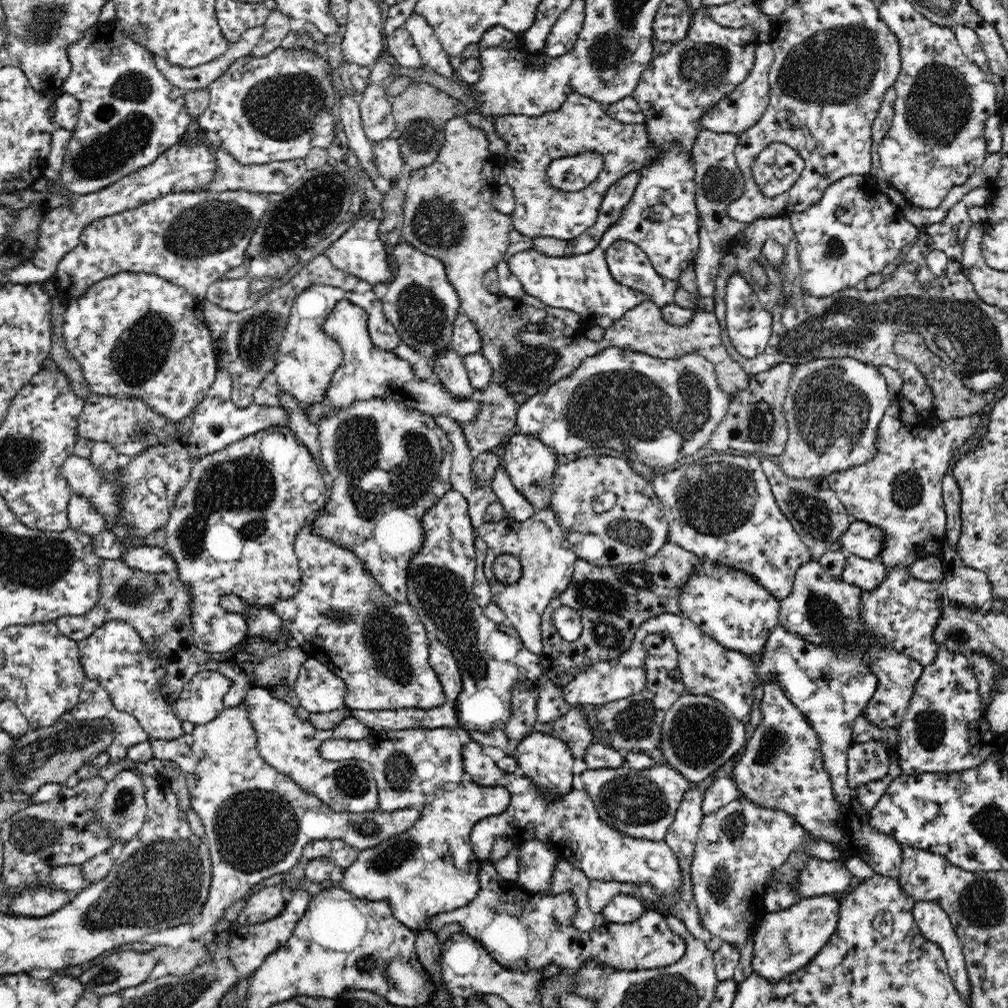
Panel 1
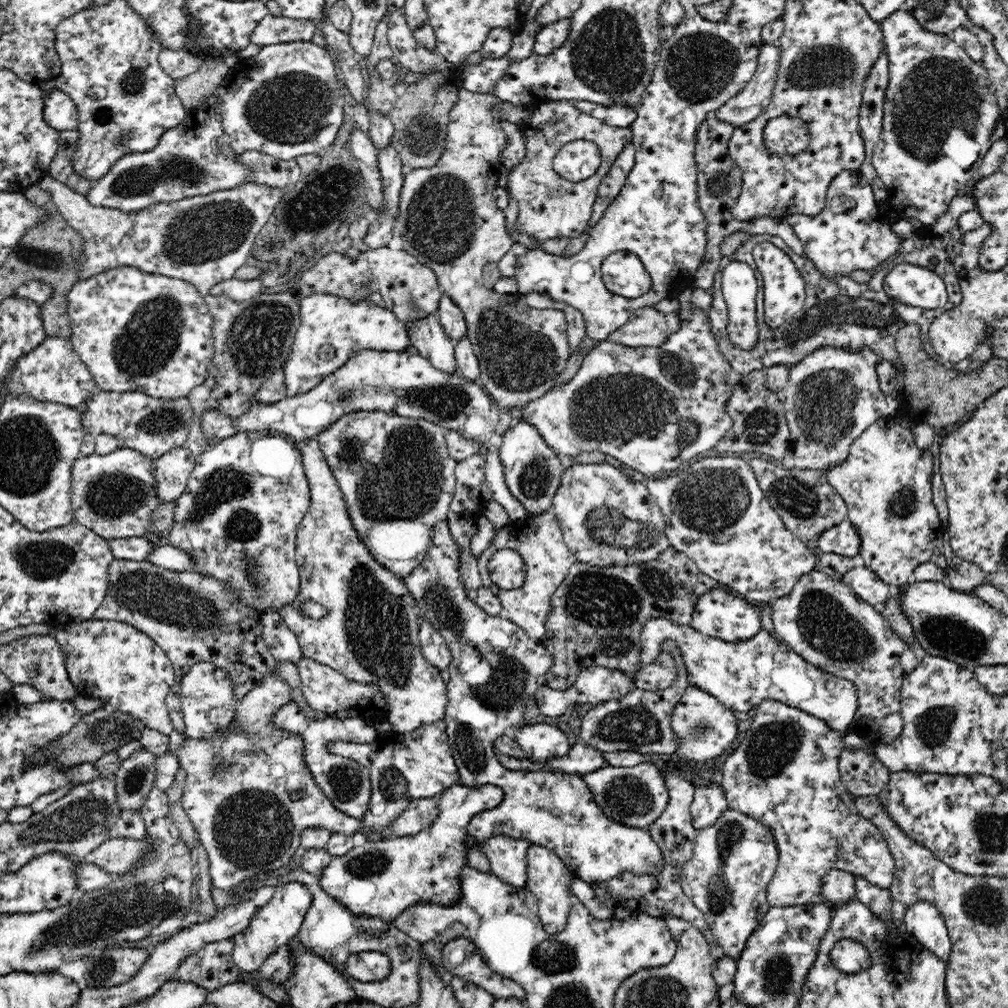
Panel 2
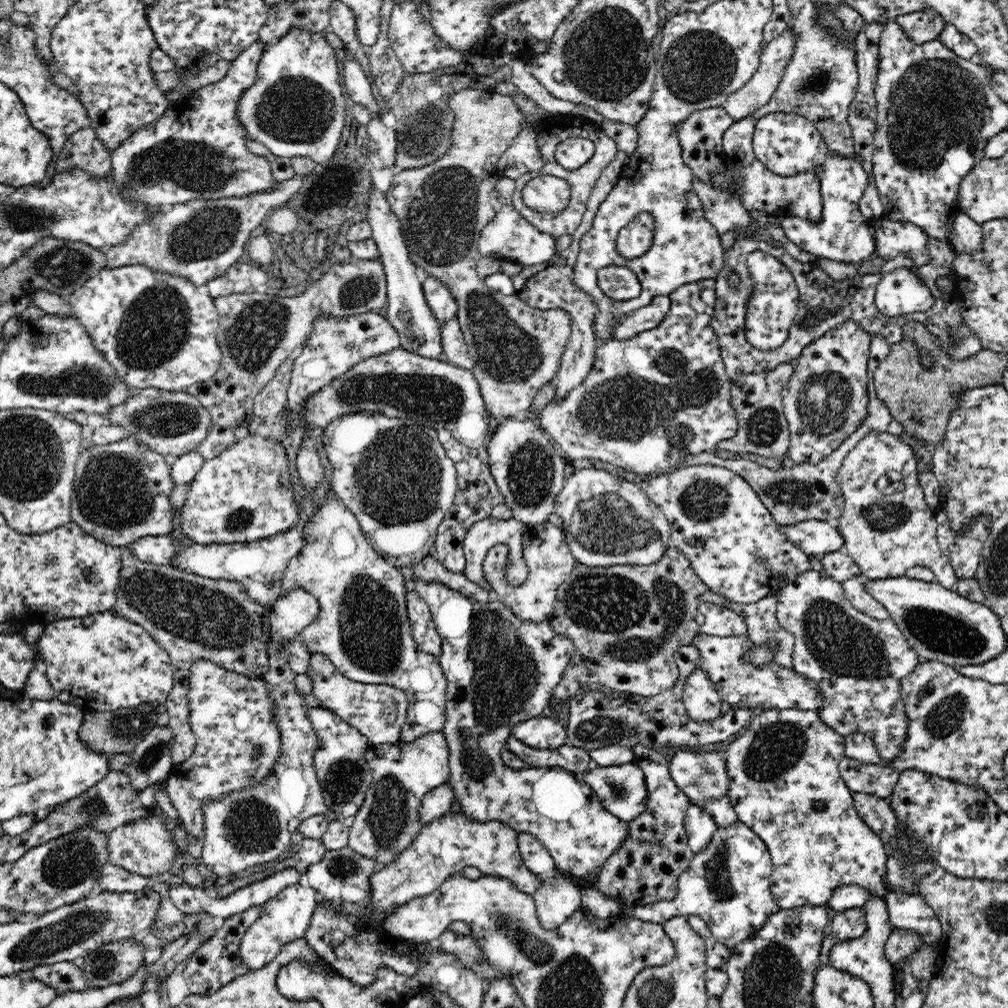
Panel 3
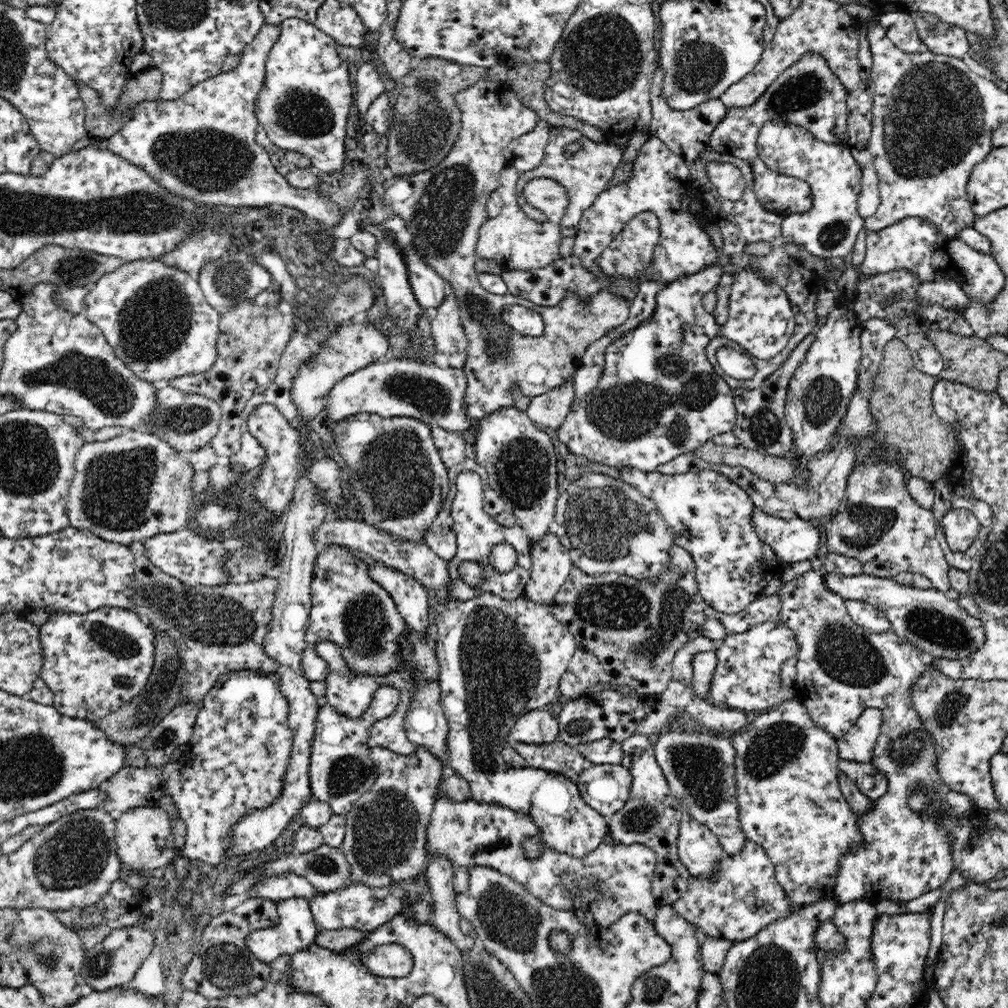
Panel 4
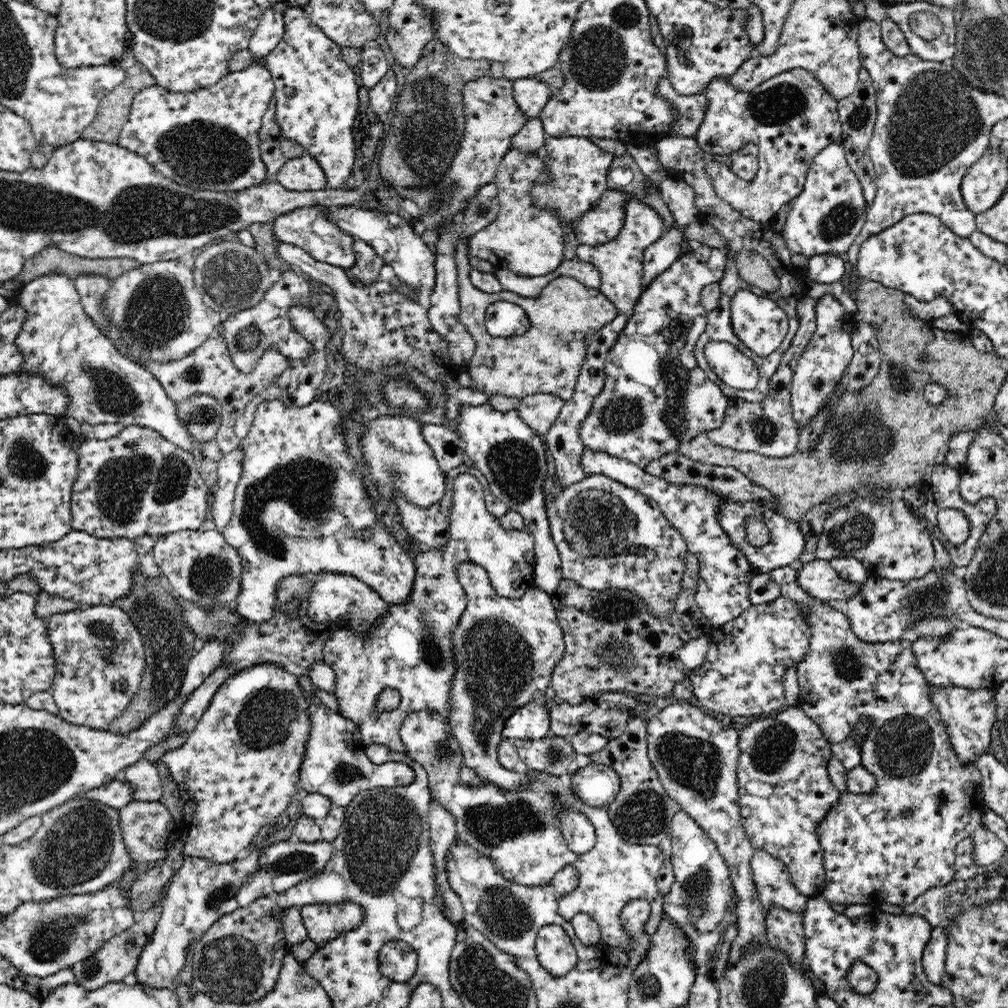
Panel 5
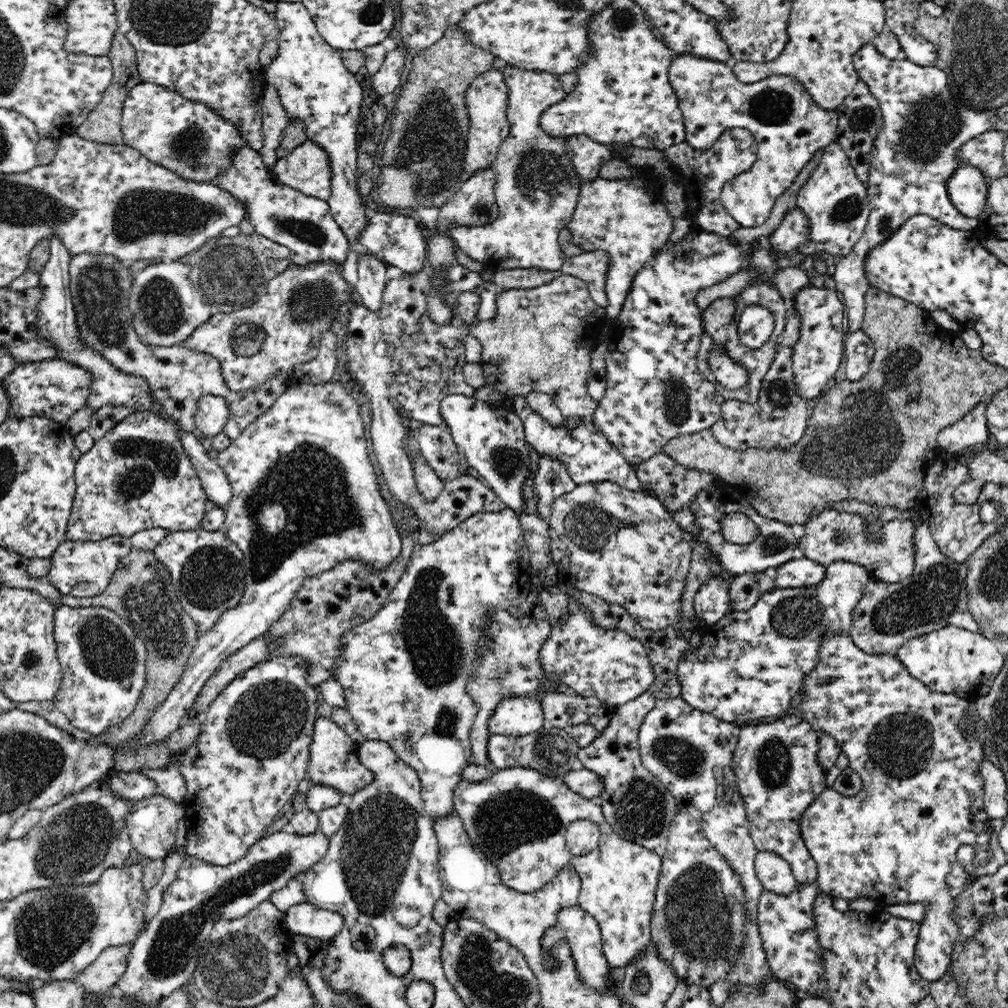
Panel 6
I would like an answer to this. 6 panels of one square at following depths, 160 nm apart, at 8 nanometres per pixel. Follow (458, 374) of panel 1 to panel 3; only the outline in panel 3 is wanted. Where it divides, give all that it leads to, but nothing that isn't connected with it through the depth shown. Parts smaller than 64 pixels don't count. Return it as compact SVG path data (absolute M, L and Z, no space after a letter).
M373 184L369 192L367 222L370 223L372 236L379 250L379 258L383 262L387 282L388 313L386 319L393 324L394 330L400 334L401 347L410 352L437 359L443 353L440 341L440 322L428 306L423 284L416 276L416 266L408 247L398 217L392 212L391 206L381 192Z

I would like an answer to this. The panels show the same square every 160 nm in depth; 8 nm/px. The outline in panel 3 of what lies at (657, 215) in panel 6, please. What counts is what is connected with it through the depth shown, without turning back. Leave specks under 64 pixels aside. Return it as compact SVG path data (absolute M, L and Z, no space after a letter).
M650 213L637 214L616 239L616 252L628 259L638 258L650 250L654 236L654 217Z

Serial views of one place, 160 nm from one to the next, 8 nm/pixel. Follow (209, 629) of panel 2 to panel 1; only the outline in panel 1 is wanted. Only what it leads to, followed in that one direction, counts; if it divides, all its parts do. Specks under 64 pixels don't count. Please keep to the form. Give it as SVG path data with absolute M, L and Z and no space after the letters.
M103 559L100 564L99 598L96 606L86 614L62 616L54 622L60 634L77 641L89 637L109 620L125 620L142 637L148 651L162 660L166 676L161 693L169 702L179 698L185 682L199 672L209 670L219 672L231 680L230 690L223 698L225 708L238 706L244 700L246 692L255 686L254 668L263 660L244 649L245 639L226 652L212 654L199 649L192 638L191 613L190 585L182 583L179 578L172 578L166 573L147 573L132 569L122 559Z

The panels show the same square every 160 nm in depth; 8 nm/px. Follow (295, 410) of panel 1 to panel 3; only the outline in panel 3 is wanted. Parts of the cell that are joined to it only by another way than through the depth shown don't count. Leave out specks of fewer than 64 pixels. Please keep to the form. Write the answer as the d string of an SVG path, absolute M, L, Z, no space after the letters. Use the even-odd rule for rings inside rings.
M330 489L325 497L325 503L318 508L311 519L302 527L306 544L300 548L298 555L294 556L282 580L282 595L292 587L302 587L312 594L319 602L319 611L316 620L302 632L300 640L308 647L310 654L320 653L326 655L338 672L354 682L364 684L387 684L406 693L408 710L406 720L400 732L402 742L412 742L418 736L430 732L443 732L445 722L445 706L447 698L447 678L442 672L439 659L424 652L424 660L428 664L430 658L430 674L426 672L428 666L418 662L417 642L413 637L413 630L407 615L405 590L407 585L403 571L388 564L382 556L372 548L364 536L357 518L350 512L344 503L339 500ZM416 666L422 672L406 672L406 668Z

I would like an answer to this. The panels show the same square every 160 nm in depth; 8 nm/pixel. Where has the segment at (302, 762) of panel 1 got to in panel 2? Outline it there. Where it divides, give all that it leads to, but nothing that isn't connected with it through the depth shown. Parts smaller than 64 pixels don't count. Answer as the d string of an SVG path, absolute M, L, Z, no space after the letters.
M294 701L284 704L272 714L274 727L296 733L304 741L304 763L308 765L316 785L322 793L332 802L332 805L343 814L354 819L360 819L368 812L370 798L372 796L371 775L369 770L355 760L334 755L326 749L328 742L354 742L370 743L378 734L376 728L358 718L337 719L328 715L323 720L310 719L303 709L300 709Z

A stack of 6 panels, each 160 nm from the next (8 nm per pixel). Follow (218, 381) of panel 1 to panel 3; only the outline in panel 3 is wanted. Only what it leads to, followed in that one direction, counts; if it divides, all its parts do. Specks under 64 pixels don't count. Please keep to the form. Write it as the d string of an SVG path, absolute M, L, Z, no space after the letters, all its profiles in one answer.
M402 347L396 348L380 356L370 356L350 368L338 379L332 380L328 386L318 390L304 402L302 410L295 412L286 406L286 430L293 426L310 426L312 428L326 428L334 419L338 417L354 414L357 412L370 411L380 413L390 418L408 418L424 424L427 428L432 427L437 431L440 428L450 429L454 439L464 444L469 449L478 450L477 457L486 464L488 453L487 446L492 440L492 426L490 426L490 413L486 410L480 392L478 382L475 380L470 370L465 370L450 363L441 362L439 359L425 357Z

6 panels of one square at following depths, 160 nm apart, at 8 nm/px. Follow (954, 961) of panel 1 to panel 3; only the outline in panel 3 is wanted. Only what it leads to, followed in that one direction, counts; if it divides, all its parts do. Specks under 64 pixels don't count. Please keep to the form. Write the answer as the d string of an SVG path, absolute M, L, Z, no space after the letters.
M890 890L883 896L883 901L886 903L892 927L918 933L923 943L938 948L942 926L933 908L928 906L922 895Z

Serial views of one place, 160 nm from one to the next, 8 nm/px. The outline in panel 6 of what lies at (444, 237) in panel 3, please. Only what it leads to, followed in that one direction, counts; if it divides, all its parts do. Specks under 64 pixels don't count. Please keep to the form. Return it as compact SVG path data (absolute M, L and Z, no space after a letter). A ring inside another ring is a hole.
M492 67L474 79L465 92L465 106L468 111L469 131L464 154L464 177L471 177L478 169L491 166L503 140L508 136L510 123L506 111L509 104L508 87L503 72ZM560 275L558 278L551 280L548 284L533 289L524 288L510 288L510 290L502 289L496 296L497 315L490 321L478 321L476 314L478 314L478 305L480 305L480 298L473 292L462 292L458 296L458 315L462 318L469 326L469 335L476 338L482 346L482 356L478 364L484 371L484 377L486 378L486 385L496 389L510 398L515 396L525 397L529 392L544 392L553 397L554 402L558 405L561 413L565 418L568 416L579 416L580 418L592 418L594 410L598 403L588 395L588 389L586 389L587 379L591 370L591 352L596 348L596 345L600 340L600 328L607 323L606 310L602 306L594 303L591 294L588 290L586 281L580 280L572 275Z

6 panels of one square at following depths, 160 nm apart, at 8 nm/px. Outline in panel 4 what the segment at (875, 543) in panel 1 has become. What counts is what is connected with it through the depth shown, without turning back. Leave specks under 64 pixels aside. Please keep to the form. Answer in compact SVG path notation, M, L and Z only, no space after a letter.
M758 507L753 510L753 527L763 544L770 546L778 558L792 564L816 558L823 538L822 526L795 516L781 519L767 515Z

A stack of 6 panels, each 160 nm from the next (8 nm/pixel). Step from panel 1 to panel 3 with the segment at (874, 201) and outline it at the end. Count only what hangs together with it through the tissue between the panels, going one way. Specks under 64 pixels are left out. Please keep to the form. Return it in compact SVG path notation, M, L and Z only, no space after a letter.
M774 112L755 122L753 151L756 158L774 174L794 176L798 172L815 170L820 181L823 209L820 220L808 221L800 217L785 217L781 222L786 238L802 250L817 256L845 263L874 259L875 240L870 234L871 221L858 209L858 201L868 186L868 173L853 157L842 157L828 151L820 131L798 114Z

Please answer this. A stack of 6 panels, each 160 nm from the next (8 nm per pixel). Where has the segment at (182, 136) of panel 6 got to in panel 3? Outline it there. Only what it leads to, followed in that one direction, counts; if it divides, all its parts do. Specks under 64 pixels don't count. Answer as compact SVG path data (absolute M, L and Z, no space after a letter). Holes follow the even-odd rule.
M258 40L230 61L229 71L218 82L196 89L194 93L174 102L156 122L135 130L111 152L110 175L124 199L140 201L157 209L166 209L174 204L184 204L190 200L220 200L220 198L244 198L250 194L260 194L277 186L272 175L270 161L258 156L246 147L246 129L238 121L238 105L244 90L248 90L256 80L258 62L265 48ZM430 275L426 276L426 280L423 282L423 293L438 322L444 323L452 318L457 318L456 300L448 287L442 284L442 281Z

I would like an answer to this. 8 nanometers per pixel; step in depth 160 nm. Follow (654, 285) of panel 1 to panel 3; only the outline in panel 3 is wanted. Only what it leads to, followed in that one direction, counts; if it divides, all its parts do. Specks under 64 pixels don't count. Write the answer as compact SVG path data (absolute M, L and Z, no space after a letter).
M606 266L597 271L597 283L606 295L615 300L630 300L640 296L638 277L627 266Z

